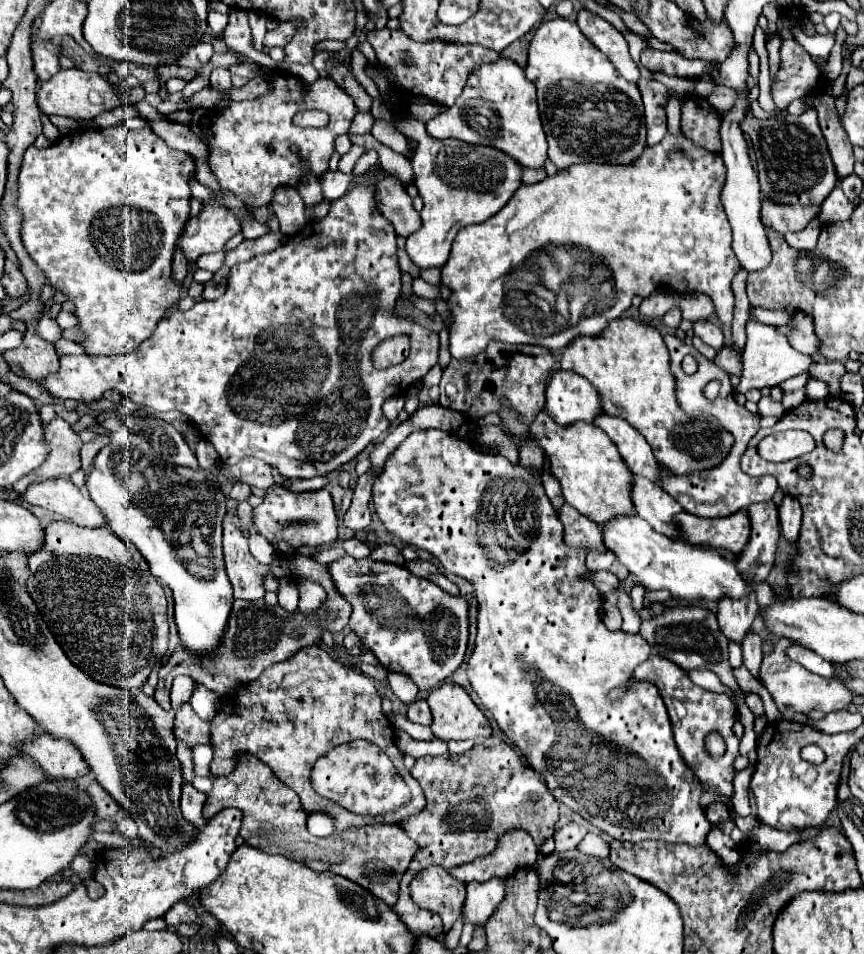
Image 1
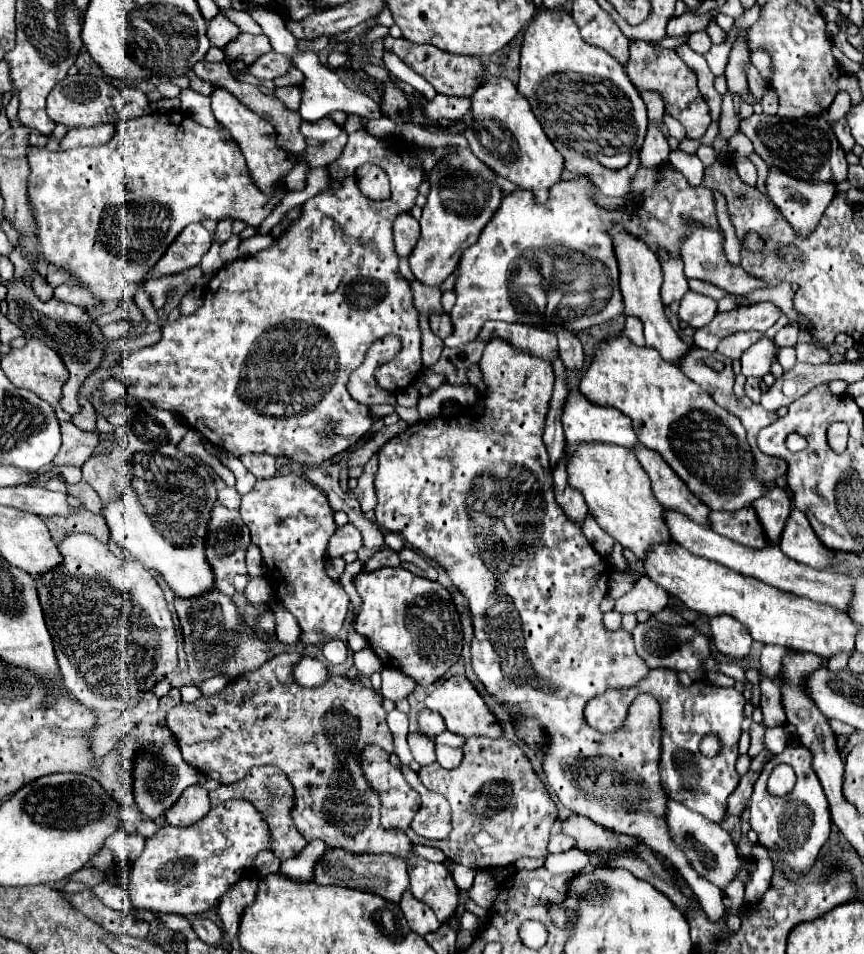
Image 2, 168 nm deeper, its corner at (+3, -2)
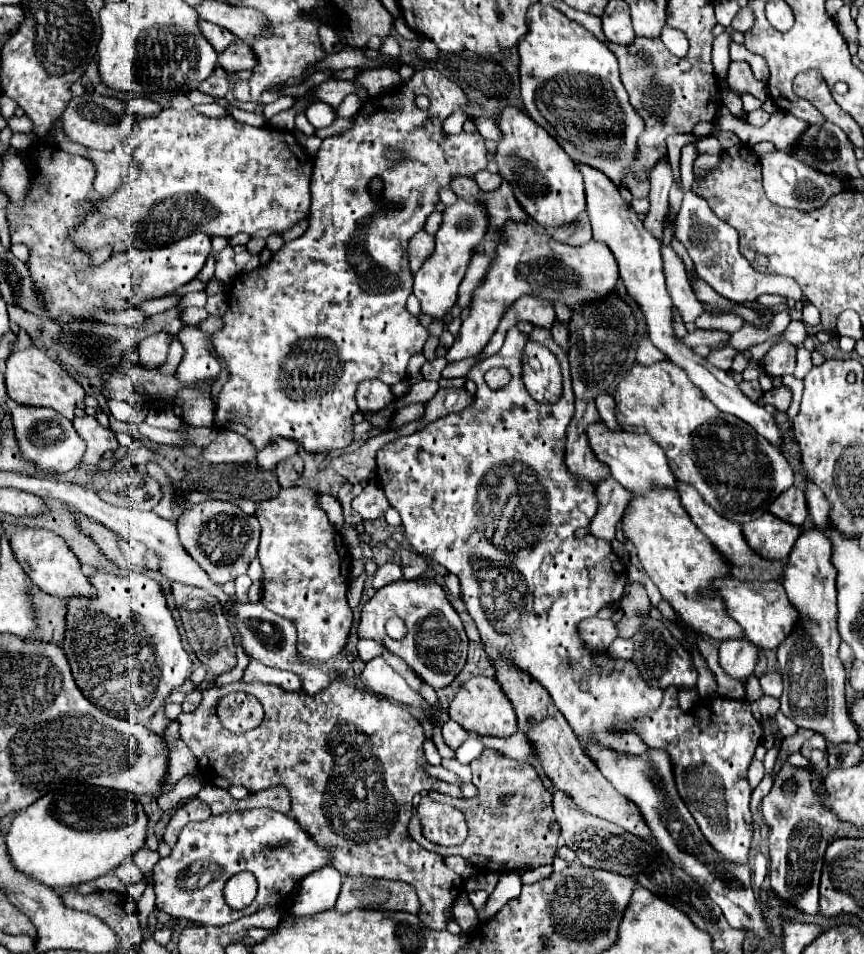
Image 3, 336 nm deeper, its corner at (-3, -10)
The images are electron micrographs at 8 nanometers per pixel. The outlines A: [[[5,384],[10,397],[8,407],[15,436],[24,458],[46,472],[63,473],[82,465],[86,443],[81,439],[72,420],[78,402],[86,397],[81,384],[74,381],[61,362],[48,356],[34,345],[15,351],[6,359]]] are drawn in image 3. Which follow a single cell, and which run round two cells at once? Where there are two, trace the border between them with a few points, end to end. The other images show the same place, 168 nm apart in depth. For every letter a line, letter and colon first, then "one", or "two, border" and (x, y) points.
A: two, border (10, 400), (20, 405), (50, 407), (71, 420)

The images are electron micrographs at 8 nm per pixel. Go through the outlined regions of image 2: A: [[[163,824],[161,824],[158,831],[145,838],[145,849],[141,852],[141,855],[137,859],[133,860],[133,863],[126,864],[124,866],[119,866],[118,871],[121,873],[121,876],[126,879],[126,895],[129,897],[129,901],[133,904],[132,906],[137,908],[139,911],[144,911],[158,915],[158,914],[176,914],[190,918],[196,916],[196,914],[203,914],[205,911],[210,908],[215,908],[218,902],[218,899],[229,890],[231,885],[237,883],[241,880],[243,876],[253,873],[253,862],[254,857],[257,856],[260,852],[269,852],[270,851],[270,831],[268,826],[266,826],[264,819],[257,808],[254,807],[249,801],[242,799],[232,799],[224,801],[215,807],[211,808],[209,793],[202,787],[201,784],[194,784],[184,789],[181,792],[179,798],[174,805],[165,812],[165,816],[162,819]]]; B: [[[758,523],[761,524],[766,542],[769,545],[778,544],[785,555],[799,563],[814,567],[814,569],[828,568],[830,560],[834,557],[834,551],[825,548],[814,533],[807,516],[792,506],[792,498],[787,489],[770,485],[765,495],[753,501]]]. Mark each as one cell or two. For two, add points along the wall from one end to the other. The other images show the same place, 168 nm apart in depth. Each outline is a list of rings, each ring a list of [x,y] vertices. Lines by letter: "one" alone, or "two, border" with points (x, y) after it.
A: two, border (211, 808), (203, 818), (189, 826), (173, 826), (165, 822), (163, 823)
B: two, border (792, 506), (777, 539), (778, 543)

